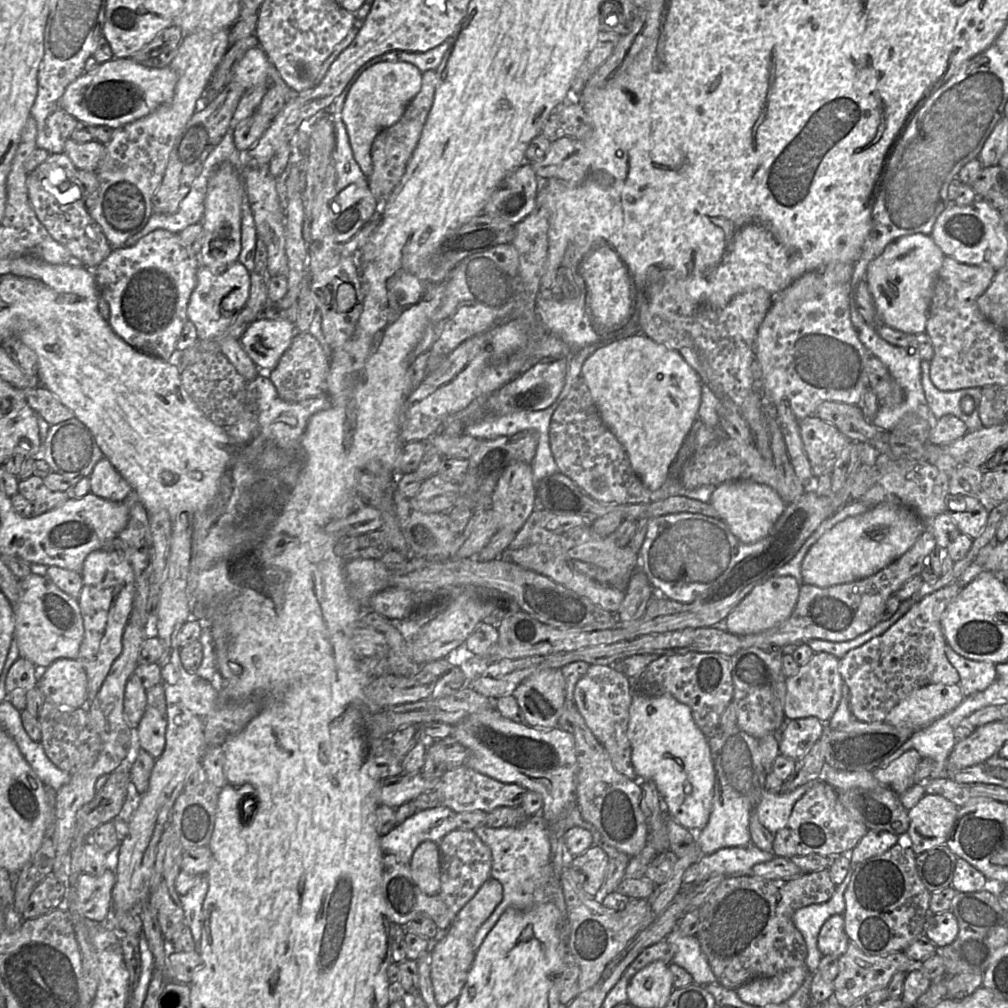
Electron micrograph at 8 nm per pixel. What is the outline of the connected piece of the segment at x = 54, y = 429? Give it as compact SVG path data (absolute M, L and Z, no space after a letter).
M77 418L51 425L39 455L40 459L47 462L52 472L61 474L69 481L70 488L65 491L69 499L73 498L74 486L82 478L90 477L95 465L104 457L91 431Z

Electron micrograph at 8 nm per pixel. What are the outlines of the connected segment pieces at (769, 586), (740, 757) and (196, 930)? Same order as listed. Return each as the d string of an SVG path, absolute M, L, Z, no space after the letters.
M791 576L770 577L754 587L727 615L722 629L736 636L757 634L785 621L795 608L800 586Z
M737 726L725 731L718 729L708 737L708 744L715 778L709 820L704 828L696 832L702 854L709 855L722 848L751 845L749 821L754 810L761 825L771 833L775 834L785 827L795 803L811 788L813 782L803 784L787 794L768 791L765 788L768 773L762 764L758 739Z
M202 875L197 884L185 895L180 897L184 912L185 924L190 928L196 943L201 939L202 930L202 905L208 891L206 875Z

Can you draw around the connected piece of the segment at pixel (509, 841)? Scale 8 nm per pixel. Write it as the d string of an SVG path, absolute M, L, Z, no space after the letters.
M541 813L529 817L527 821L516 827L492 828L479 826L474 829L475 834L491 850L492 868L490 876L499 881L503 888L501 902L474 936L472 944L475 952L507 908L512 907L520 911L526 911L537 900L541 899L550 899L558 907L562 917L561 931L563 931L563 940L568 947L567 907L563 890L559 883L559 876L556 875L551 865L550 835L552 831Z

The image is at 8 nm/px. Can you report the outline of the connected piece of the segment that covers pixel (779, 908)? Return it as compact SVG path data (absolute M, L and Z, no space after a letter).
M829 869L803 873L793 879L764 879L749 875L726 877L707 897L699 913L699 929L696 937L718 982L732 990L758 978L770 978L791 968L806 965L807 946L792 916L806 906L830 900L836 885Z

